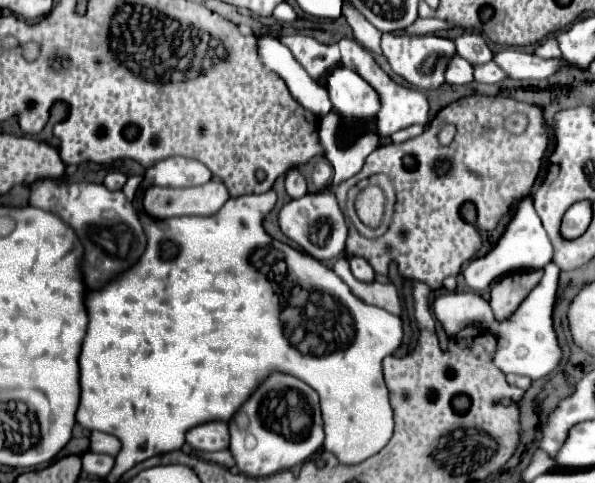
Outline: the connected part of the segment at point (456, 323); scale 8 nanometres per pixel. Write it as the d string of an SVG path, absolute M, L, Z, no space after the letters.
M476 292L442 294L434 300L434 314L442 322L448 336L460 332L464 326L490 326L496 318L490 304Z

